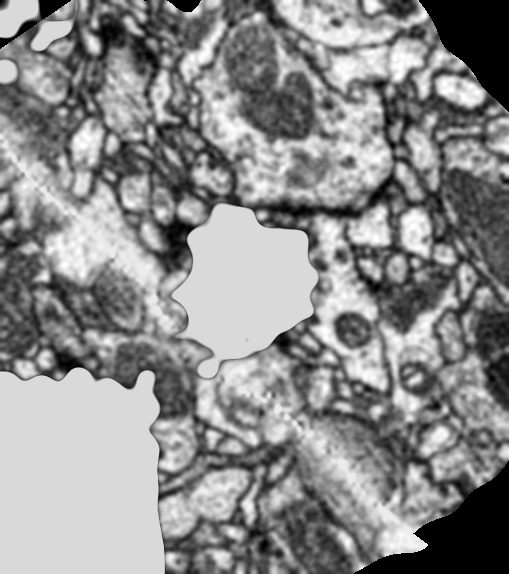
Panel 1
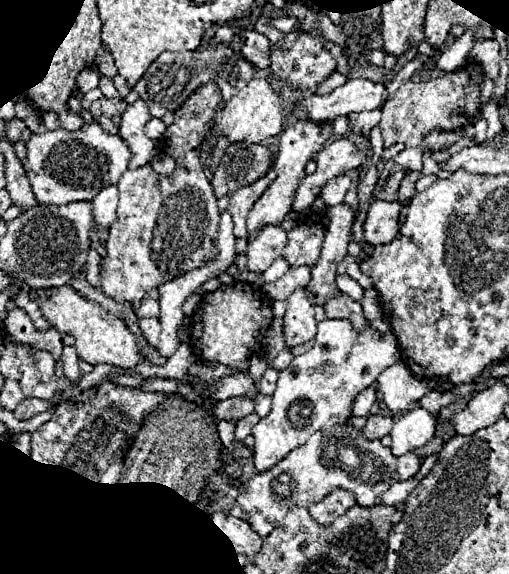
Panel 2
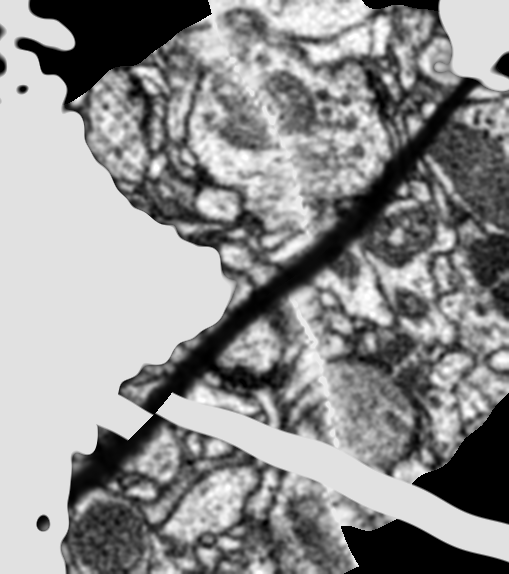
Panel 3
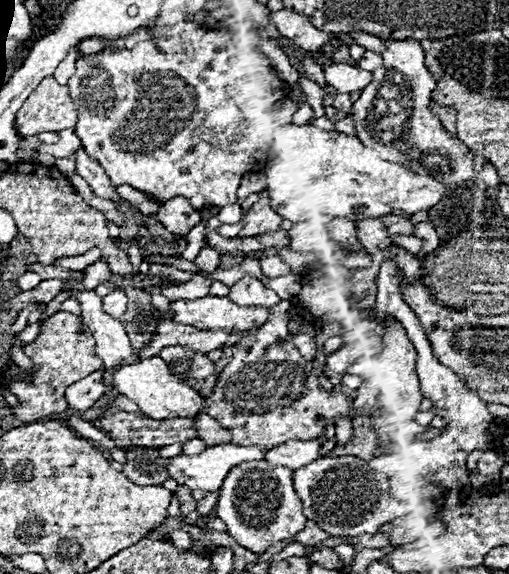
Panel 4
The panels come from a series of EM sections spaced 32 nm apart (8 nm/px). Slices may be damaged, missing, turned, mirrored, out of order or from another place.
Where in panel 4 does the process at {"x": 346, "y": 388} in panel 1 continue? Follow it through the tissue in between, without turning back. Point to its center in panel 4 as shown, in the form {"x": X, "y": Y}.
{"x": 394, "y": 225}

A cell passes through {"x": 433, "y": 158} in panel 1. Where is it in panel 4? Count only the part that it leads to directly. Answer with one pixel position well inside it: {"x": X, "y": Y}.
{"x": 298, "y": 28}

